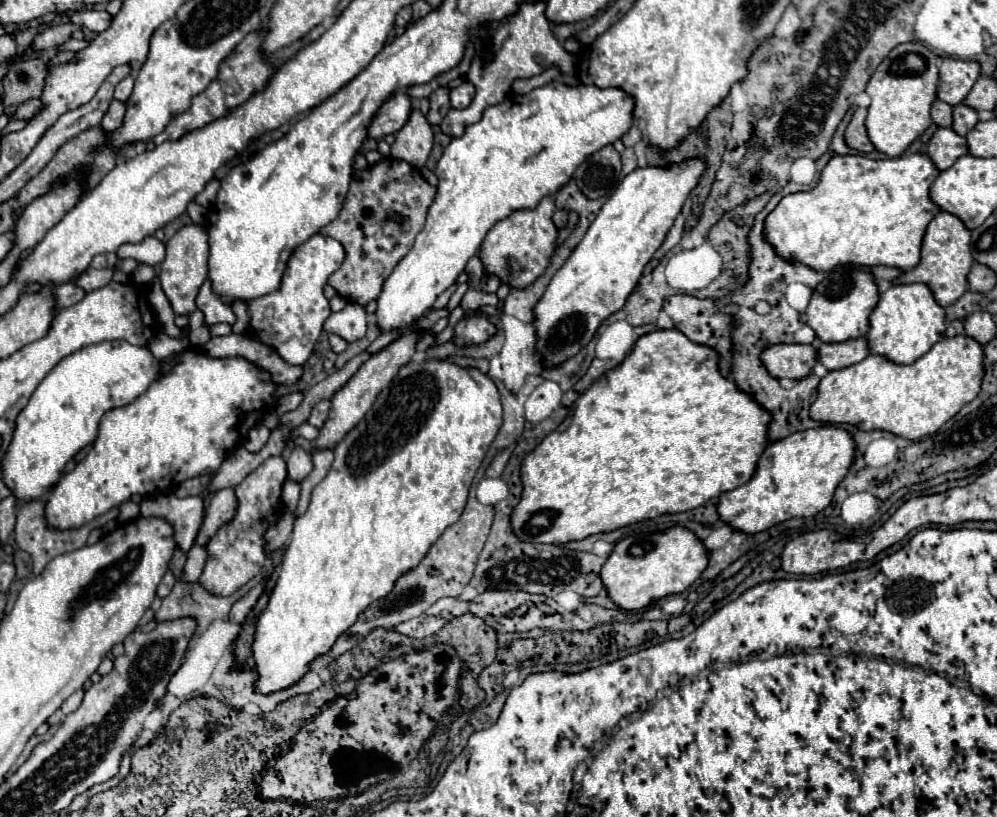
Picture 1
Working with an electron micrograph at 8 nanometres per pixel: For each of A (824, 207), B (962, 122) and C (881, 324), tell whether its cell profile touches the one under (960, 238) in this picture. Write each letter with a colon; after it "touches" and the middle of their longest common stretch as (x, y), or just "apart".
A: touches (922, 241)
B: apart
C: touches (926, 285)

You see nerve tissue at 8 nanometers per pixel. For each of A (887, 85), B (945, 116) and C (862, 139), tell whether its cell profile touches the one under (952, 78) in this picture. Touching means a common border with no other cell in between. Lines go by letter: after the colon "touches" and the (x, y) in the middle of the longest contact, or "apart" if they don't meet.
A: touches (938, 78)
B: touches (945, 101)
C: apart

